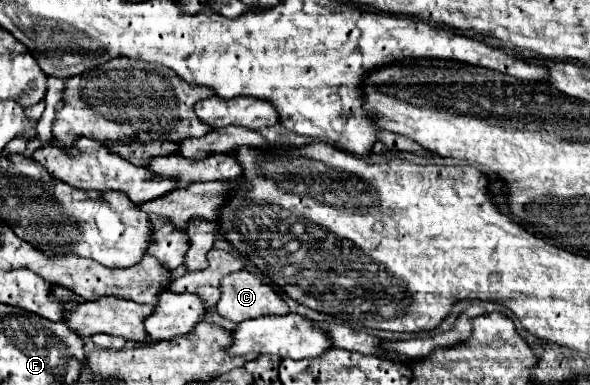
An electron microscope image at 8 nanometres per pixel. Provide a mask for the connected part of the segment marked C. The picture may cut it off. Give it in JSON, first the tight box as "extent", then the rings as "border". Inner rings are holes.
{"extent":[216,270,290,322],"border":[[[246,270],[226,276],[220,288],[222,298],[216,304],[216,312],[232,322],[258,316],[284,316],[290,312],[268,284]]]}

